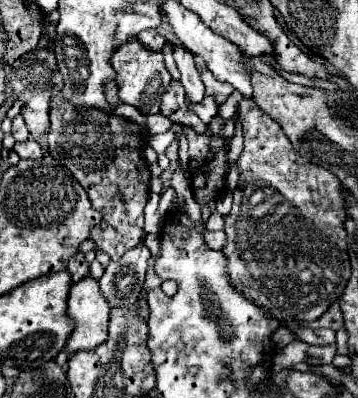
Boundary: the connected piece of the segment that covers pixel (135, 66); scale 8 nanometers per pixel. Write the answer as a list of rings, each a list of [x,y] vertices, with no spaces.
[[[132,39],[114,53],[112,65],[118,71],[118,83],[120,83],[118,97],[120,97],[120,101],[130,103],[144,113],[156,113],[160,109],[160,97],[164,95],[164,91],[170,83],[170,73],[164,67],[162,53],[152,53],[152,51],[144,49],[138,39]]]

